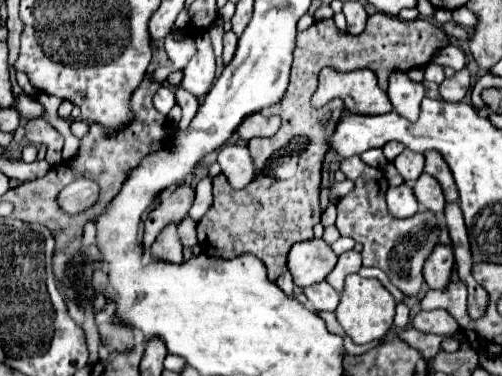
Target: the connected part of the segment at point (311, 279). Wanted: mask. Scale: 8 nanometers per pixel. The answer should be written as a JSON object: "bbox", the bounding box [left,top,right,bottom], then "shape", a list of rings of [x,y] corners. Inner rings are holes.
{"bbox":[287,240,337,288],"shape":[[[307,240],[291,248],[287,264],[289,272],[293,274],[293,282],[307,288],[327,278],[337,264],[337,256],[325,240]]]}

